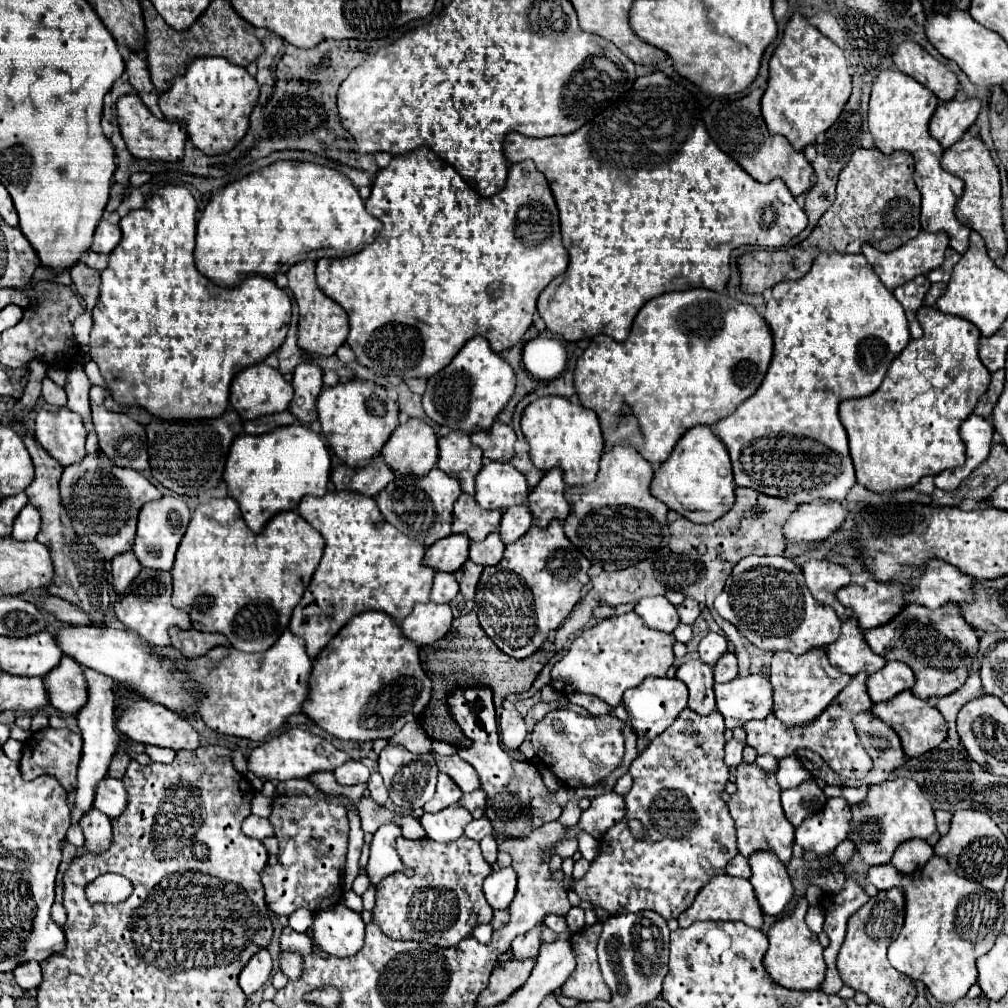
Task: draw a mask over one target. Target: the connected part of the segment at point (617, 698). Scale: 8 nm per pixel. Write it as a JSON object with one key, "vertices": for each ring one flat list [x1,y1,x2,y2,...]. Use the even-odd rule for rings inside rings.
{"vertices":[[635,613,603,619,595,627,585,629,569,647,567,655,555,663,551,671,551,685,565,695,565,691,591,693,617,707,627,689,641,685,647,677,665,677,671,667,675,637,647,629]]}

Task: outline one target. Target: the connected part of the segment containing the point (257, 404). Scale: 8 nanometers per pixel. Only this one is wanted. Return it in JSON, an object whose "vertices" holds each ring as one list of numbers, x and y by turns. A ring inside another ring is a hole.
{"vertices":[[257,363,257,365,251,365,251,367,243,369,241,373,235,375,235,379,231,383,229,401,231,401,233,409,241,415,241,419,255,419,259,415,281,413,289,407,291,399,293,399,291,383,287,383,283,379,283,375,275,367,269,367,267,363]]}

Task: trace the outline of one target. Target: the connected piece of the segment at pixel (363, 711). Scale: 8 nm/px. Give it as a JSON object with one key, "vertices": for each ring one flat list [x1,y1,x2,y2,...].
{"vertices":[[365,611,353,617,315,659,309,699,303,703,303,713,319,727,339,739,375,741,389,739,405,723,415,721,431,699,431,679,425,675,419,661,419,647,401,633,399,623,383,611]]}

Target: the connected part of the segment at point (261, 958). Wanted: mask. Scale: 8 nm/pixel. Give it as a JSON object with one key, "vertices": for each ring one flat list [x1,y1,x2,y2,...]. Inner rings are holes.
{"vertices":[[261,949,243,967,243,971,239,975,239,985,245,995,251,995,259,987,263,987,263,983,269,979,269,975,271,975,271,957,269,957,267,949]]}

